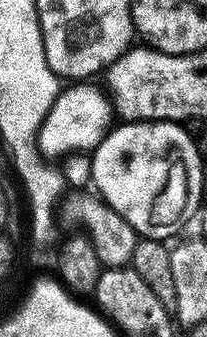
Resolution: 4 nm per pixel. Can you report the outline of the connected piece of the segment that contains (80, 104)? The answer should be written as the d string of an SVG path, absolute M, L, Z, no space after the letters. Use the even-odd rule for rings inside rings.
M73 83L70 89L68 86L58 93L37 136L37 145L46 159L60 159L78 151L92 151L109 133L109 120L114 120L115 109L110 94L100 84L93 84L97 83Z

